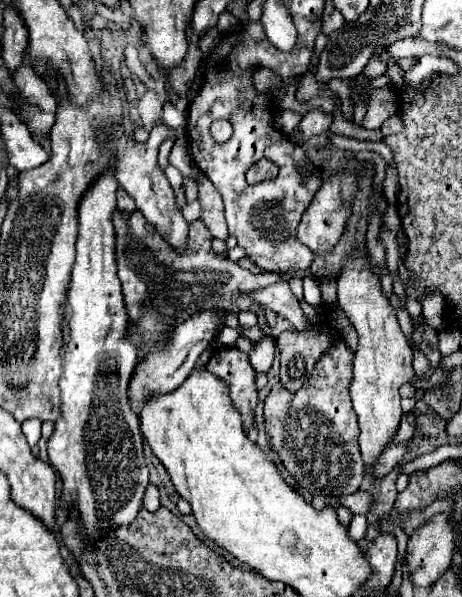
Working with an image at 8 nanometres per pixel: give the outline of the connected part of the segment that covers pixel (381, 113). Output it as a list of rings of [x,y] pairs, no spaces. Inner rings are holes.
[[[392,86],[378,88],[376,92],[372,92],[372,100],[368,102],[368,112],[362,120],[362,126],[368,130],[380,128],[386,118],[396,114],[398,106],[400,106],[400,98],[396,96],[396,90]]]

